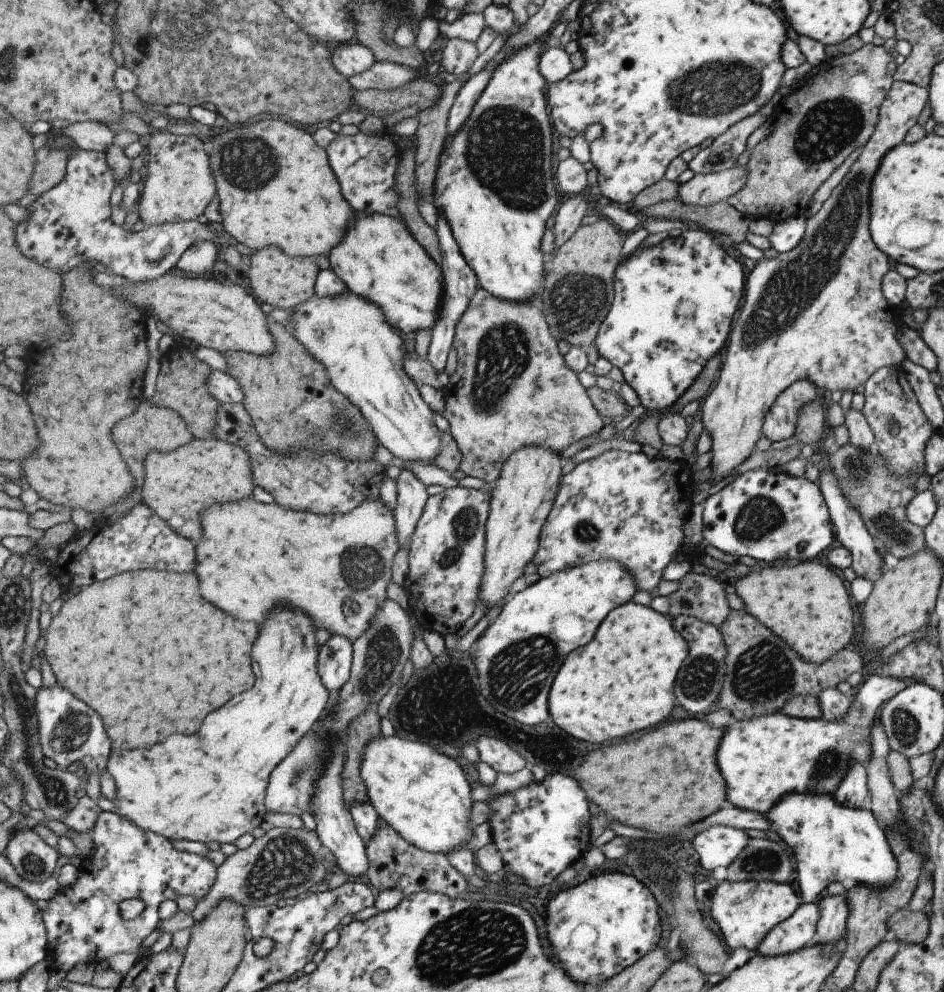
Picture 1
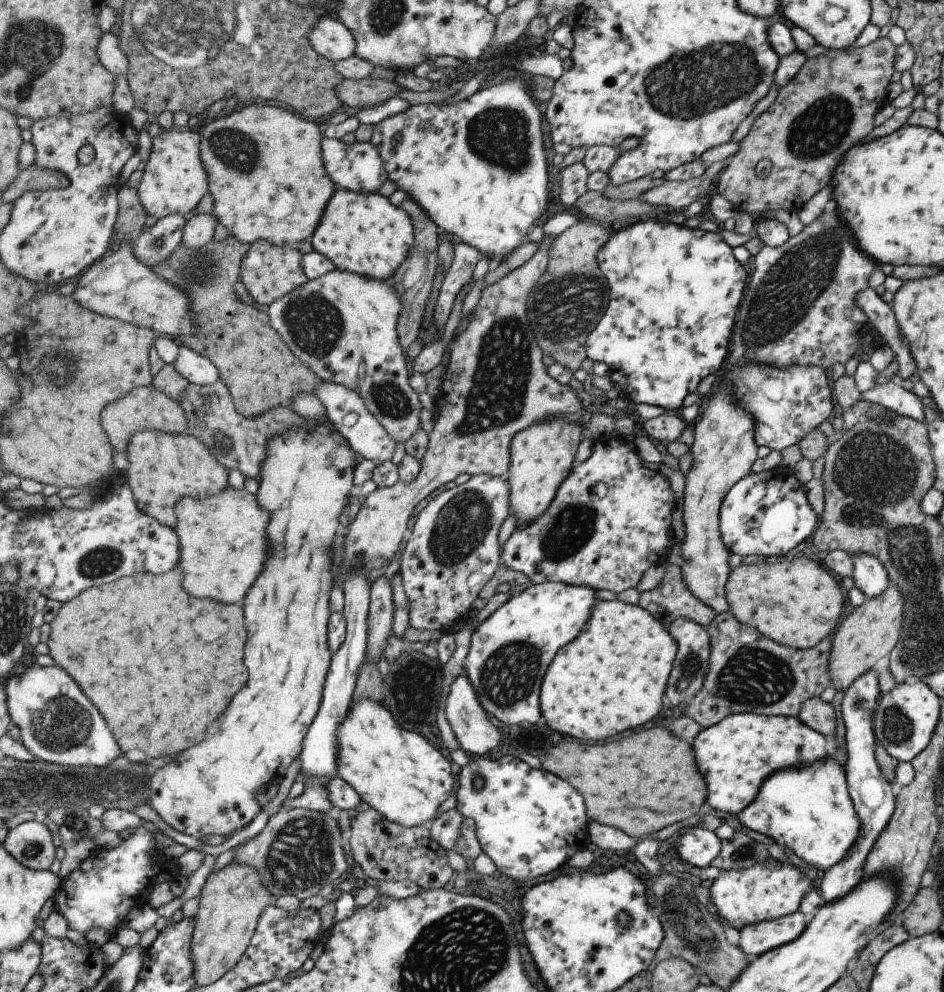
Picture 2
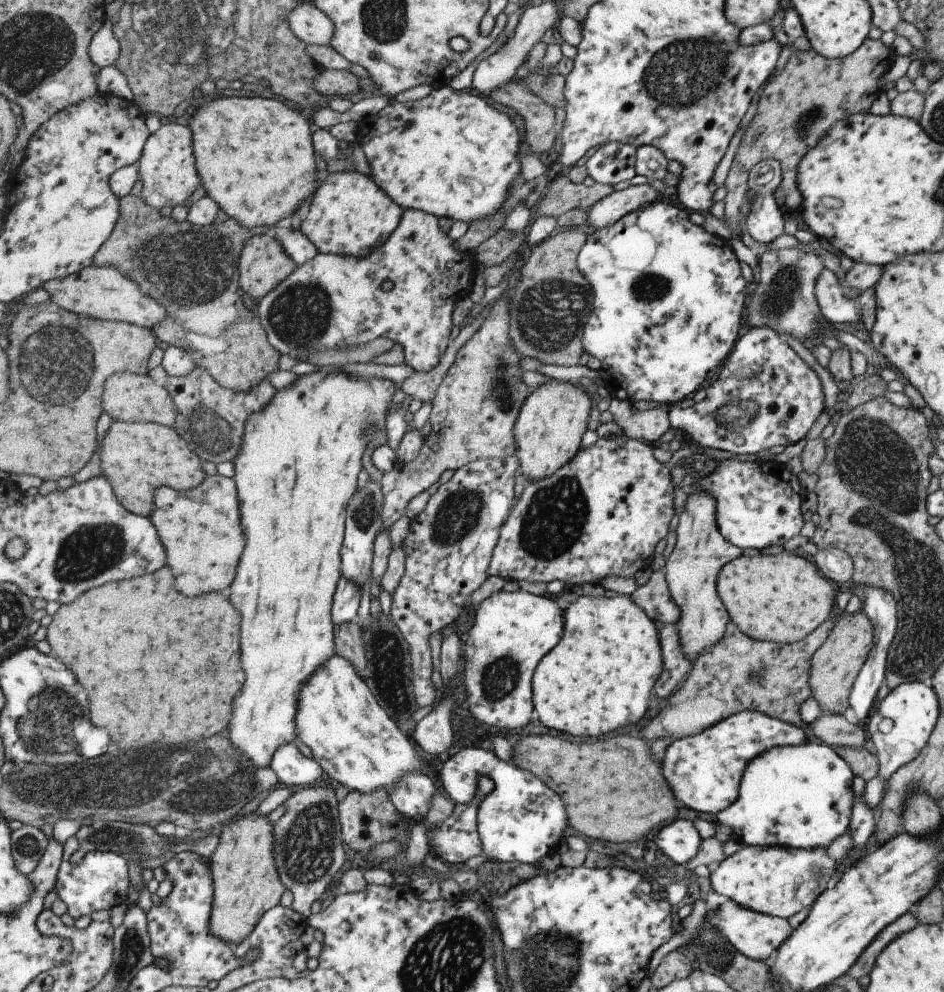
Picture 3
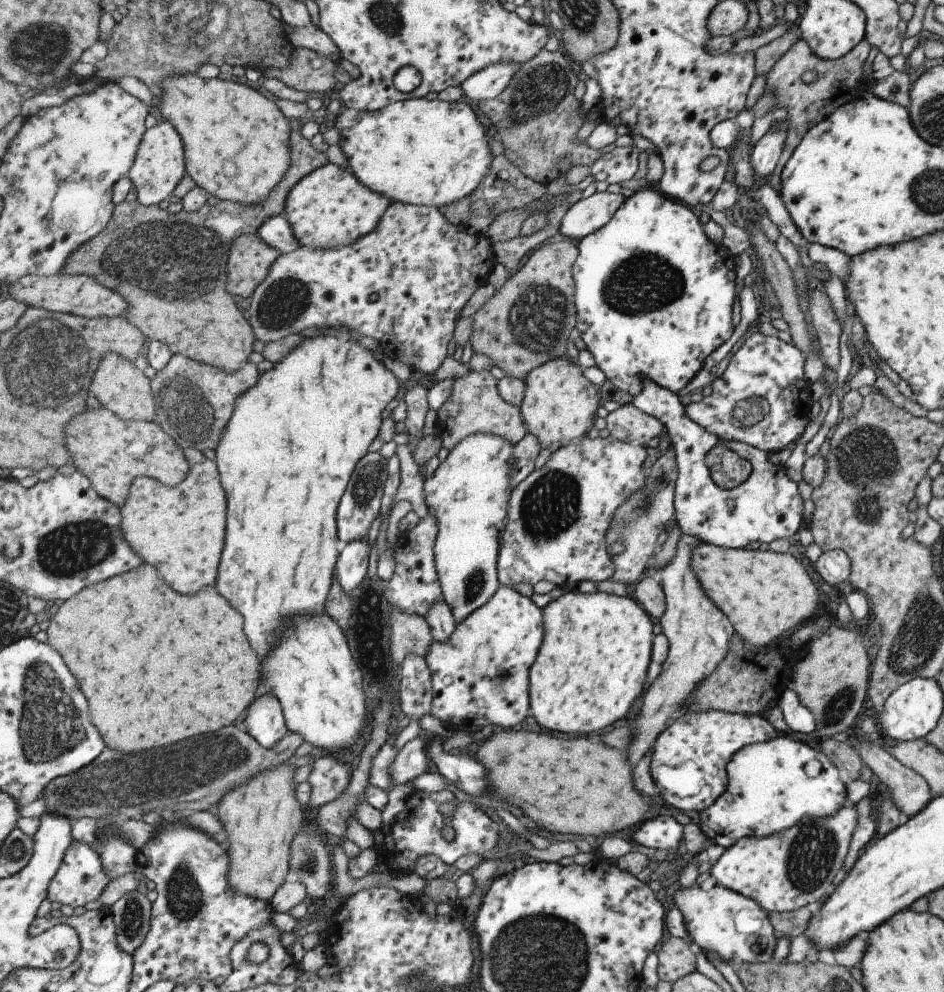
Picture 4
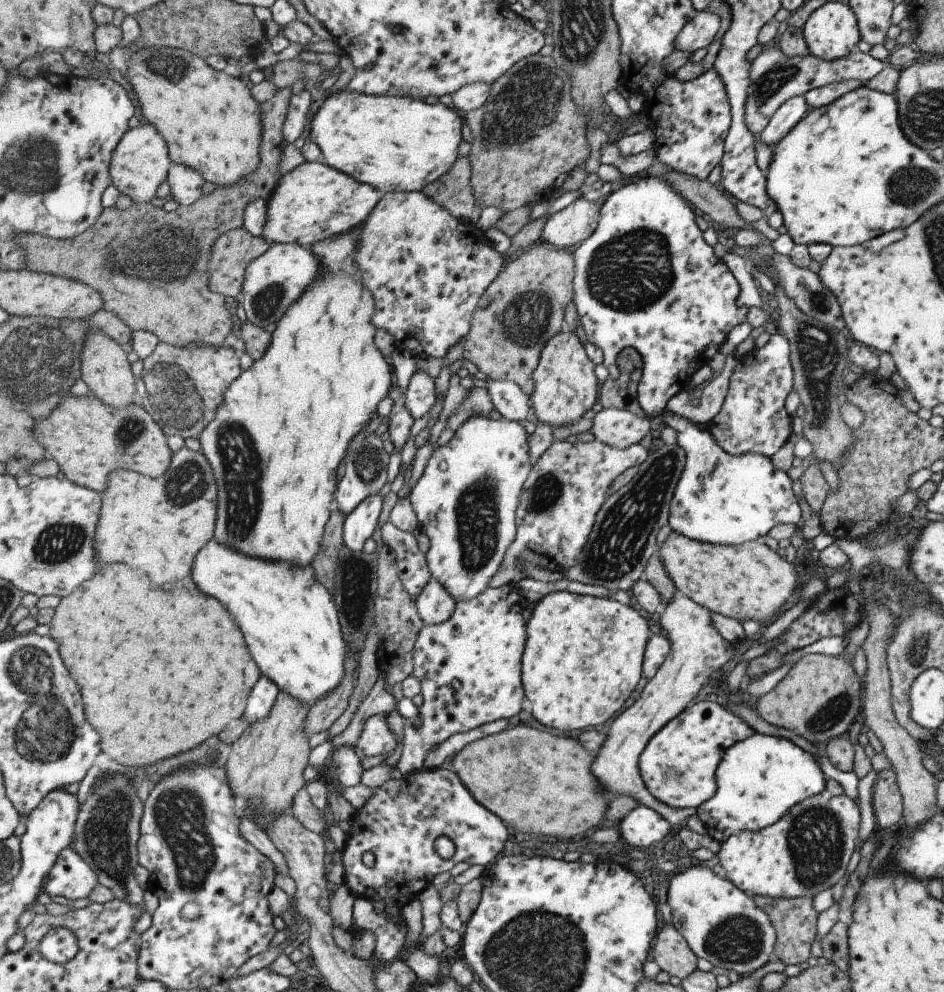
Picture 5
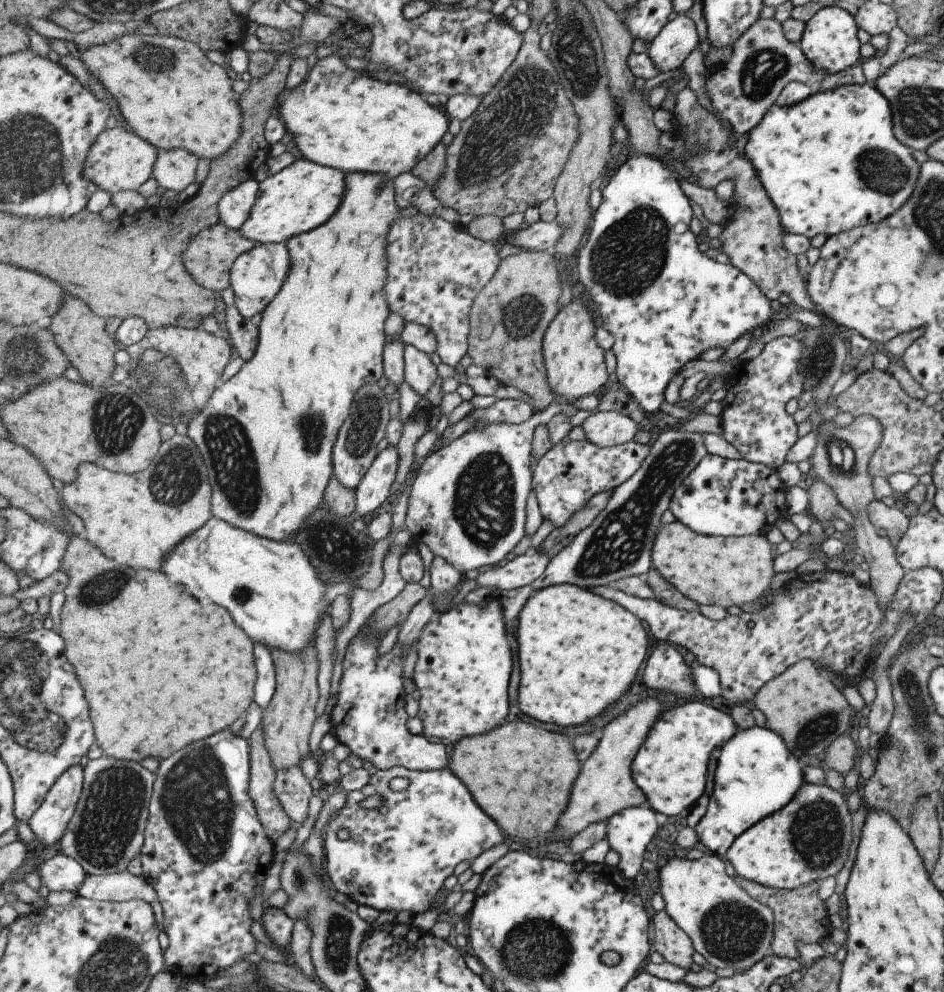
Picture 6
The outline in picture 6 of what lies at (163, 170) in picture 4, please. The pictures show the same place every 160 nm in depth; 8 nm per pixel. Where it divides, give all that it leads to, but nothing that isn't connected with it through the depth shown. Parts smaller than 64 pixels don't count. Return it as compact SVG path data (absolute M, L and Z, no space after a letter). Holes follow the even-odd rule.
M117 126L114 129L105 129L96 140L91 153L88 154L84 174L96 182L99 188L111 195L119 190L139 190L141 184L145 184L149 178L153 178L152 174L157 157L158 149L152 143L133 131L129 132L129 130Z

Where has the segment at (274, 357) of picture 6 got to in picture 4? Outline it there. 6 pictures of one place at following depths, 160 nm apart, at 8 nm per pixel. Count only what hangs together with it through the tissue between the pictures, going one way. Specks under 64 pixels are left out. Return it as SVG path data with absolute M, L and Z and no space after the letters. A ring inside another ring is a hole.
M343 325L327 326L327 328L323 328L323 330L321 330L321 334L313 336L313 338L305 338L305 340L303 340L303 344L295 346L295 350L293 350L287 358L283 358L281 362L277 362L273 370L269 370L269 372L261 374L261 382L256 384L255 388L249 390L247 394L243 393L241 398L236 400L232 419L229 420L228 425L224 428L224 433L220 438L220 445L216 446L215 462L218 464L221 478L223 478L223 482L225 482L225 490L229 490L229 534L227 534L227 544L224 546L223 557L220 558L219 572L221 572L221 578L217 578L217 588L221 590L221 594L225 594L225 598L229 598L229 602L233 602L233 606L237 606L237 610L241 610L241 612L245 614L245 632L247 632L247 636L249 636L249 642L251 642L253 650L259 654L259 658L261 658L261 660L263 660L263 658L267 658L267 654L269 654L269 652L271 652L271 648L275 646L275 640L277 640L277 638L275 638L275 632L277 632L277 630L279 630L279 640L277 640L277 642L279 642L279 644L277 644L277 648L279 648L280 642L284 641L284 636L288 633L289 629L292 629L293 625L296 625L297 620L300 620L301 617L312 617L313 615L322 615L325 613L326 602L328 600L329 593L332 590L333 581L335 581L336 566L343 546L341 540L337 540L337 538L340 538L340 534L337 534L337 508L340 508L341 499L344 497L345 491L348 489L348 484L349 481L352 480L353 473L356 472L356 466L359 464L361 458L369 452L369 446L373 444L373 440L379 436L381 422L383 422L383 420L381 420L381 418L383 418L383 410L389 406L389 402L391 402L391 400L395 400L395 396L397 396L397 394L405 391L405 386L401 383L398 376L392 370L389 370L388 366L385 366L383 361L377 360L377 358L371 354L370 350L363 348L363 344L357 340L359 335L361 336L361 334L358 334L355 329L352 329L350 326Z

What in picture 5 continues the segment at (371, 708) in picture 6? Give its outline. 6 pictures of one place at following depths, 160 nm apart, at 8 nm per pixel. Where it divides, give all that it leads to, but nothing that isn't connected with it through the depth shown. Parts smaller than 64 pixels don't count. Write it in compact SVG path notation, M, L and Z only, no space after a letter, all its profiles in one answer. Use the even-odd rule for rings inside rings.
M386 713L370 716L365 723L363 732L359 737L358 743L355 744L355 752L363 756L389 756L394 752L398 742L403 740L396 737L389 728Z

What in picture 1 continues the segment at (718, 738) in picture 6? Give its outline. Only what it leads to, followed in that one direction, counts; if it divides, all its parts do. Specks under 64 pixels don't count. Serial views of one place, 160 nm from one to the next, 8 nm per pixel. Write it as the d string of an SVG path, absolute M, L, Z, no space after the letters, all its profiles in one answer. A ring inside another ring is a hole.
M885 674L870 675L863 684L852 692L851 705L846 715L837 722L821 719L800 719L784 715L781 712L750 718L749 720L732 720L721 735L717 744L715 762L719 766L719 774L725 780L725 800L735 808L745 809L756 813L764 813L775 804L784 794L828 794L834 793L837 783L845 776L846 770L853 761L865 764L869 760L869 728L876 719L880 706L894 694L906 686L918 682L914 678L893 678Z

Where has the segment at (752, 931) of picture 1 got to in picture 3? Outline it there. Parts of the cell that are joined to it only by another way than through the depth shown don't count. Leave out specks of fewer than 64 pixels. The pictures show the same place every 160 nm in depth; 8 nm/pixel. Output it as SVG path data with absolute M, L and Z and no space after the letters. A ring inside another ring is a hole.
M744 845L738 851L725 857L715 870L711 870L708 877L710 888L739 906L787 920L797 911L812 904L819 893L825 890L824 886L832 882L840 872L838 862L827 856L826 849L825 847L795 849L786 846Z

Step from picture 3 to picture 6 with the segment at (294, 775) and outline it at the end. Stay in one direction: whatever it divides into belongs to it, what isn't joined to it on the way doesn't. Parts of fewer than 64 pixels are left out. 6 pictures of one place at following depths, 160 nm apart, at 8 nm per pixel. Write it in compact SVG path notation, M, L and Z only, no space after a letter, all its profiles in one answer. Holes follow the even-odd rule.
M255 642L257 646L258 679L256 684L255 701L266 711L273 700L277 686L277 669L274 663L272 650L262 642Z

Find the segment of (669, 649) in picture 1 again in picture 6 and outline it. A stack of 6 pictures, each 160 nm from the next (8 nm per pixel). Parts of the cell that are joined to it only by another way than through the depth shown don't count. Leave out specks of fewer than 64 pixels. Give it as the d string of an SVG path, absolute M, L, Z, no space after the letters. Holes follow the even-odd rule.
M555 583L533 591L517 613L515 640L519 683L516 705L525 716L543 724L571 726L595 718L617 700L639 670L647 654L647 635L641 622L612 600L571 583Z

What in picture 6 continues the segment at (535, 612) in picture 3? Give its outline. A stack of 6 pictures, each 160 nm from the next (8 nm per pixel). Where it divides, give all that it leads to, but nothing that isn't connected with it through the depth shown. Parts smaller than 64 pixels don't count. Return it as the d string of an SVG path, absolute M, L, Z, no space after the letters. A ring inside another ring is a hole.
M487 596L481 603L463 603L433 618L424 628L418 644L417 663L413 679L420 691L419 718L423 735L436 736L443 741L460 740L463 737L482 735L497 728L507 716L507 682L513 670L511 648L503 630L503 612L498 598Z

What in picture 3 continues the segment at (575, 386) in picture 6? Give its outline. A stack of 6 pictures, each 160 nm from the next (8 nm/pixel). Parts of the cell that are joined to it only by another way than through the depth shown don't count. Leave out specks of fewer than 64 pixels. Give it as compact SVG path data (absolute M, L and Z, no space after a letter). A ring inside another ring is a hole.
M549 378L539 383L535 388L531 387L531 392L519 410L519 416L515 422L515 457L519 458L521 474L528 476L528 482L539 481L541 477L555 473L557 469L573 458L573 455L580 449L581 436L588 428L589 406L591 406L591 402L585 390L577 388L567 381L559 382Z

